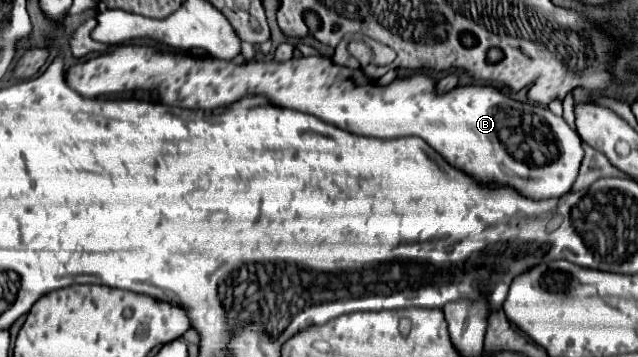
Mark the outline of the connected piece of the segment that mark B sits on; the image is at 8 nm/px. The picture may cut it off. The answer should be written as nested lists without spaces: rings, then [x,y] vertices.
[[[118,45],[110,53],[102,53],[88,61],[76,63],[66,71],[66,83],[70,89],[82,97],[98,99],[106,95],[122,95],[132,91],[158,91],[160,103],[182,109],[202,109],[212,111],[226,107],[246,95],[262,95],[272,105],[296,109],[308,115],[314,115],[330,125],[336,125],[344,131],[378,137],[378,139],[396,139],[406,135],[422,137],[432,149],[436,149],[450,165],[462,169],[478,181],[502,181],[526,197],[546,199],[562,197],[570,191],[572,183],[578,177],[582,165],[584,149],[580,135],[566,123],[564,117],[554,115],[548,107],[520,103],[504,95],[502,89],[492,85],[460,85],[446,93],[438,93],[438,81],[424,71],[416,71],[410,77],[396,77],[390,85],[376,85],[376,79],[368,77],[358,69],[358,81],[354,77],[356,69],[334,65],[330,57],[310,55],[310,57],[292,57],[290,61],[248,61],[236,65],[234,61],[222,61],[212,57],[192,57],[188,53],[160,49],[152,45]]]

